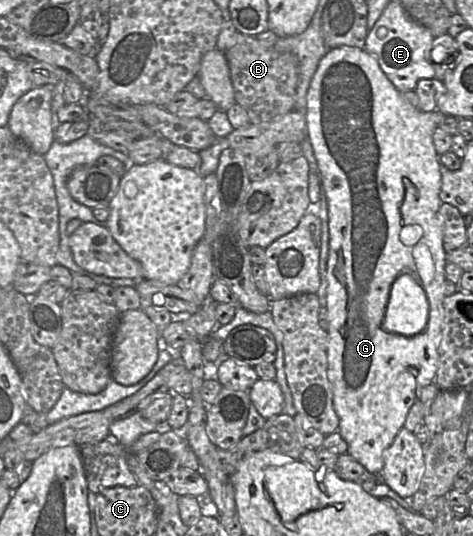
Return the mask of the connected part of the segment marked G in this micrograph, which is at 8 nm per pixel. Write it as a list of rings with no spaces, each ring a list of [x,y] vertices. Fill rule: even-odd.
[[[340,46],[330,49],[320,60],[312,77],[308,91],[305,108],[307,123],[307,138],[309,138],[318,164],[321,185],[328,204],[329,225],[329,253],[327,259],[327,293],[326,306],[328,317],[327,330],[327,376],[333,392],[333,406],[339,418],[338,432],[346,441],[348,450],[356,461],[370,473],[379,474],[384,465],[384,453],[393,443],[402,427],[407,414],[418,399],[419,390],[434,383],[438,369],[438,347],[442,334],[444,321],[445,298],[445,266],[446,251],[443,246],[443,218],[439,212],[442,204],[440,191],[442,177],[440,170],[440,155],[433,142],[433,134],[445,117],[439,110],[425,112],[414,107],[403,94],[395,87],[391,80],[381,69],[377,58],[364,48]],[[403,273],[410,274],[414,280],[426,289],[429,311],[428,322],[424,330],[413,336],[403,336],[388,332],[383,327],[383,319],[390,296],[391,286],[397,277]]]

